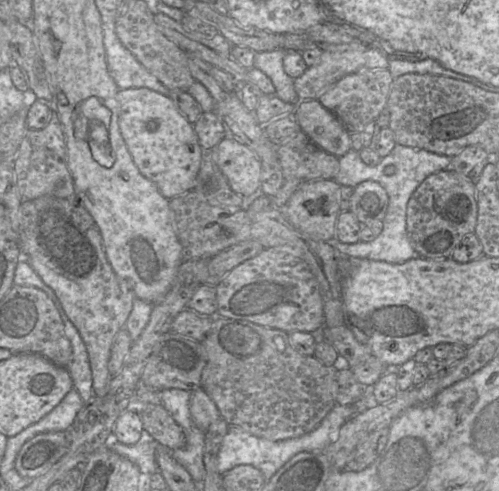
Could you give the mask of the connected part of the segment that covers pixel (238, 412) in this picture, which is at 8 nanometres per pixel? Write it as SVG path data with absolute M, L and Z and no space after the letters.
M215 317L213 318L212 329L208 333L205 340L200 344L205 351L206 362L205 368L202 372L201 387L214 401L221 416L229 424L229 426L232 425L240 427L244 431L254 436L265 438L271 441L298 438L315 429L336 404L334 399L334 380L337 369L333 366L325 366L314 356L304 356L294 350L289 342L289 335L285 331L264 327L249 321L238 321L224 317Z

